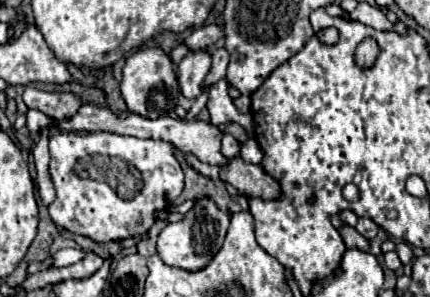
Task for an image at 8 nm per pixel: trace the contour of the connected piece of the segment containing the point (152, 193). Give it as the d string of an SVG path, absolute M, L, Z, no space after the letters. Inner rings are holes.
M57 133L49 139L51 165L49 173L55 183L57 199L49 205L49 215L53 223L77 235L85 235L97 243L121 241L127 237L143 235L155 223L153 211L165 209L163 197L169 195L177 199L183 191L183 169L177 159L173 159L173 147L165 141L123 137L117 133ZM89 155L119 157L121 161L135 167L141 175L141 187L137 195L119 195L117 189L109 187L105 181L91 177L81 177L77 173L77 163Z

